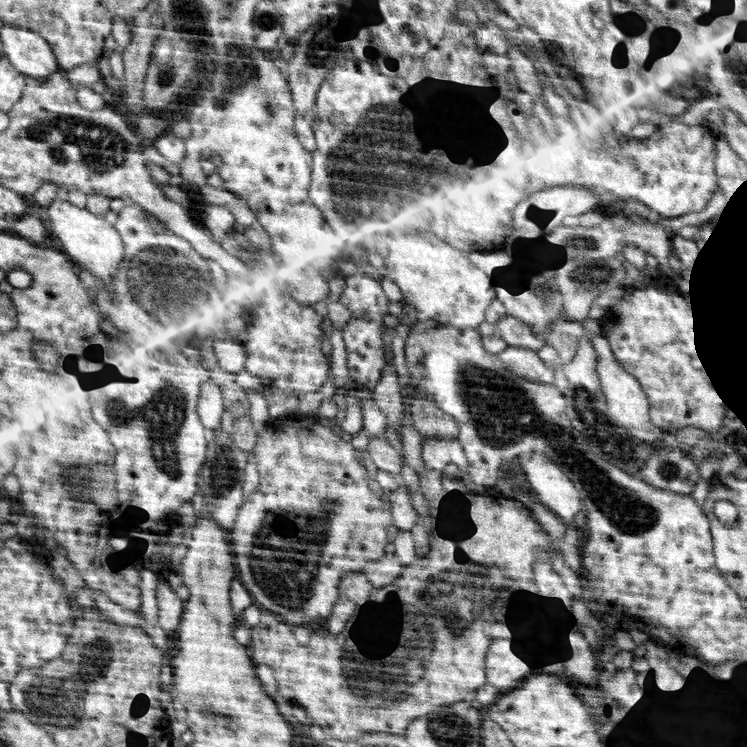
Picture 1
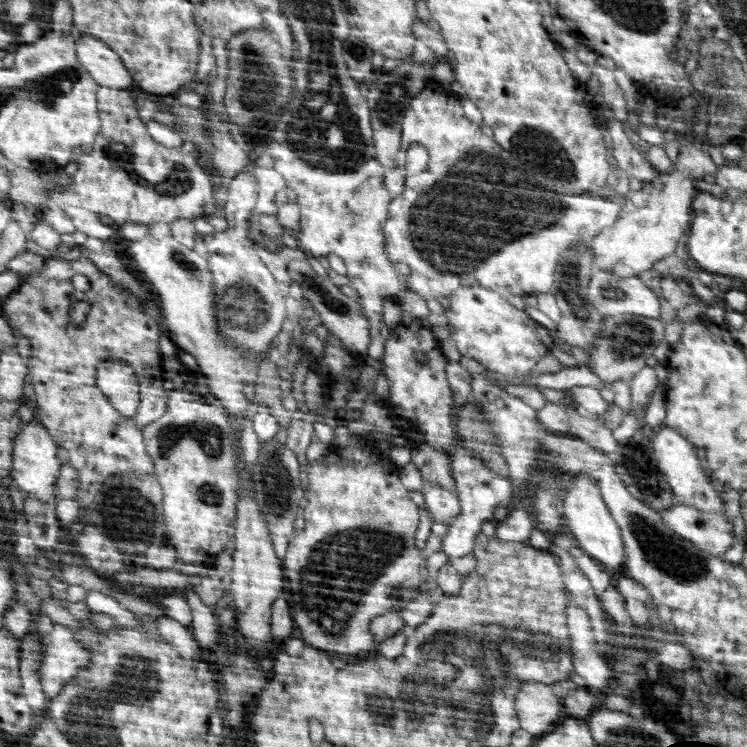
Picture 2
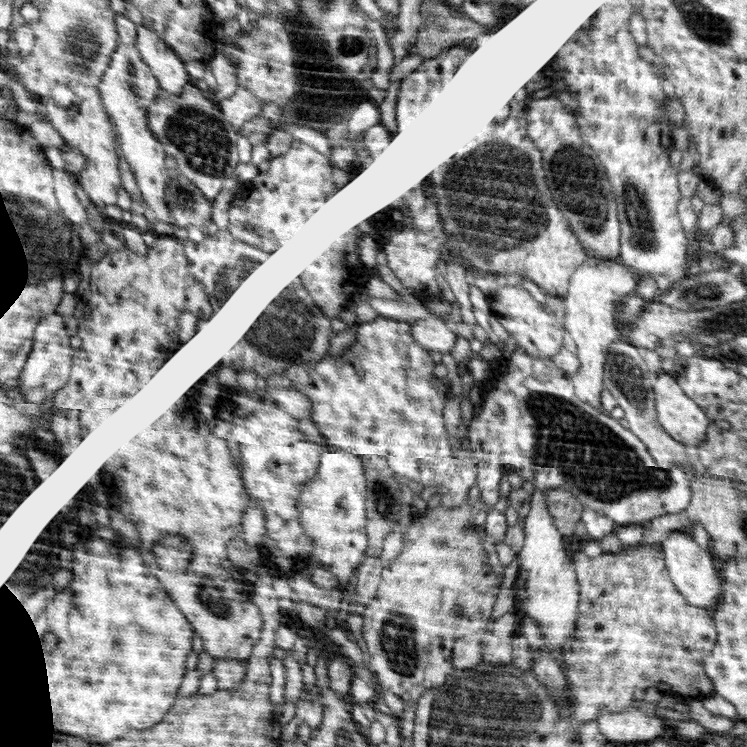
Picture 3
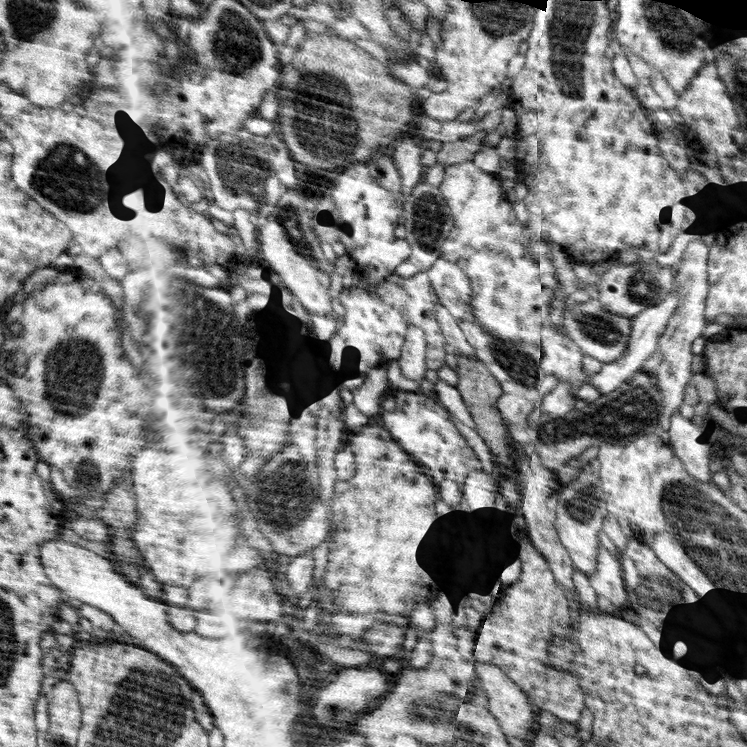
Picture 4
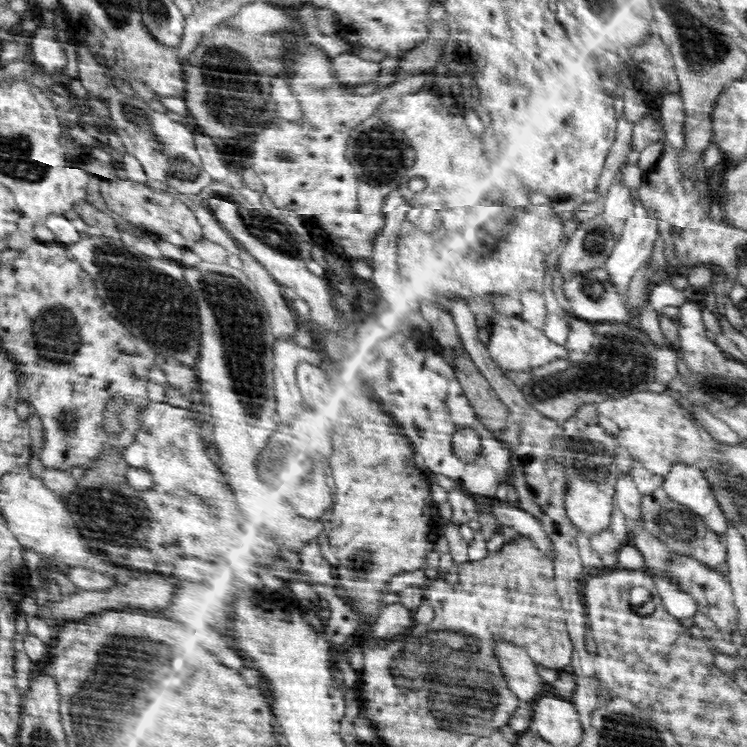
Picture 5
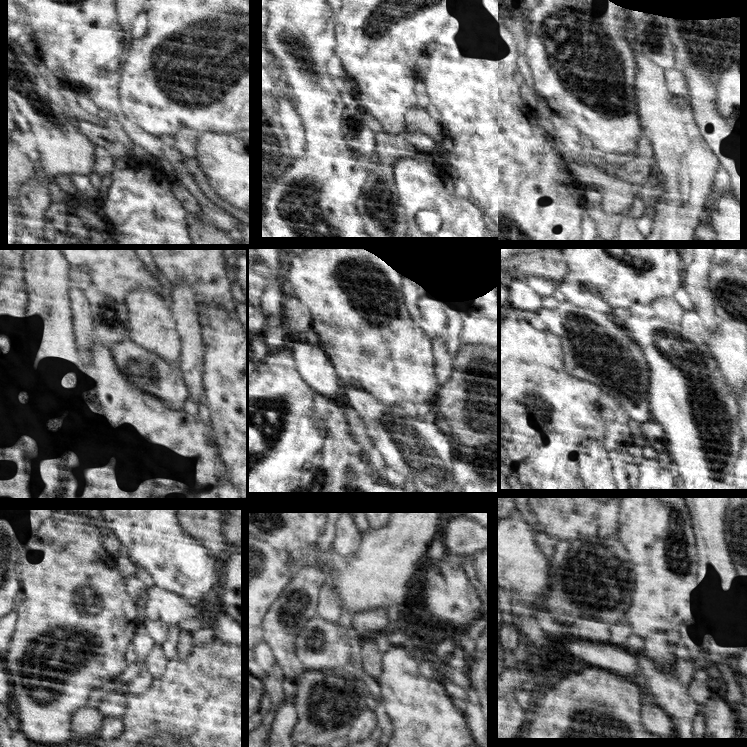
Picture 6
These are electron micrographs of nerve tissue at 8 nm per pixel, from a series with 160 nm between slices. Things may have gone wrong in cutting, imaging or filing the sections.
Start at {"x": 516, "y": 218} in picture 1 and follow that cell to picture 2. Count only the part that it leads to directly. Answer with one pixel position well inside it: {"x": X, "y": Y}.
{"x": 654, "y": 221}

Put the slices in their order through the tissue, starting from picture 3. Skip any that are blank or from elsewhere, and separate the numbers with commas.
3, 1, 2, 6, 5, 4

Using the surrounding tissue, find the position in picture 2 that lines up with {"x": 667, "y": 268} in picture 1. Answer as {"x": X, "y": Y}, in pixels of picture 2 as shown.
{"x": 723, "y": 319}

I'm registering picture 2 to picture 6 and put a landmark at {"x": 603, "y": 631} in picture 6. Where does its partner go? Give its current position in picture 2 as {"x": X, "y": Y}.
{"x": 135, "y": 564}

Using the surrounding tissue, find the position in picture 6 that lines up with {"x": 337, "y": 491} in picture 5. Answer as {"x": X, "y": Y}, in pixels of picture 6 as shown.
{"x": 28, "y": 579}

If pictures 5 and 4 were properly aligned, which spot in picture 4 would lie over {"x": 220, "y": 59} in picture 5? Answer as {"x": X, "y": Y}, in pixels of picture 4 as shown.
{"x": 314, "y": 86}

